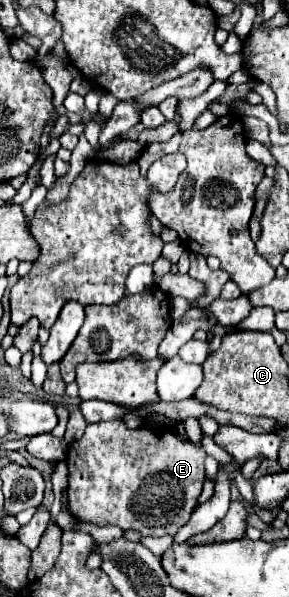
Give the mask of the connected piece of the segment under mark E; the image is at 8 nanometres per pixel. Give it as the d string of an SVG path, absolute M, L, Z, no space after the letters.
M122 420L88 424L84 436L70 444L66 464L70 472L70 512L82 520L98 526L116 524L122 530L138 530L142 536L174 536L188 520L204 482L204 448L182 440L174 430L152 430L148 426L130 430Z

